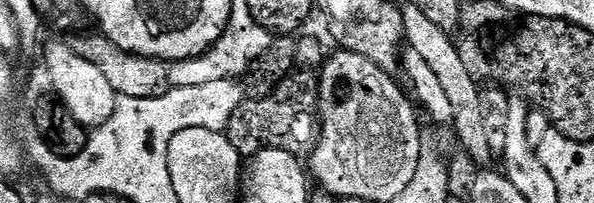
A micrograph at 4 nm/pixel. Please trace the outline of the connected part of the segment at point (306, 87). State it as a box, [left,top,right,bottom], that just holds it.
[225,71,321,159]

